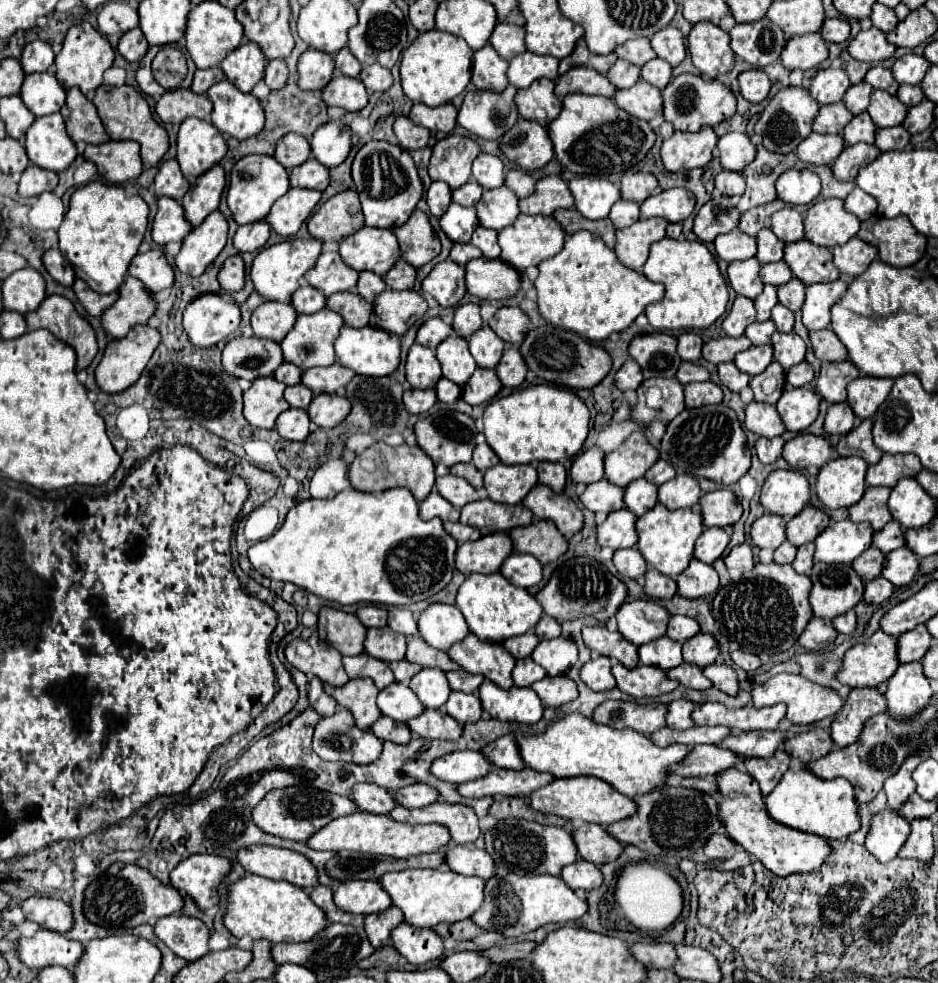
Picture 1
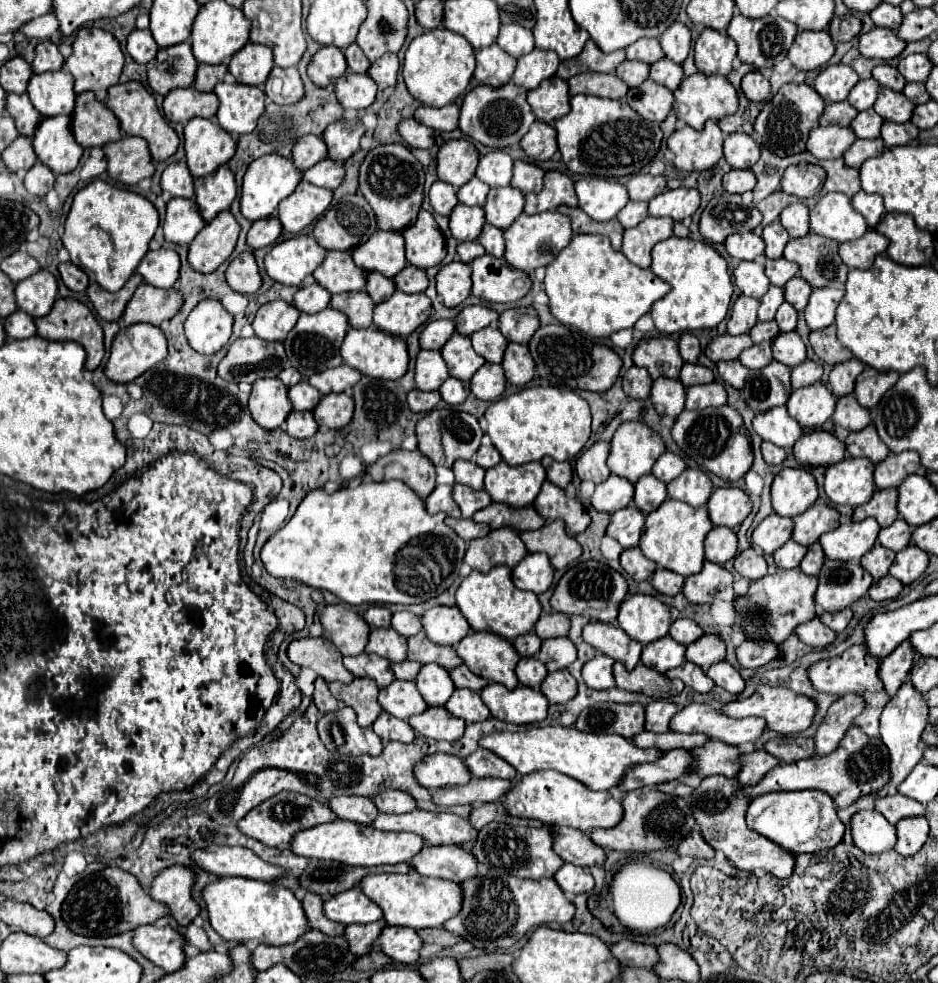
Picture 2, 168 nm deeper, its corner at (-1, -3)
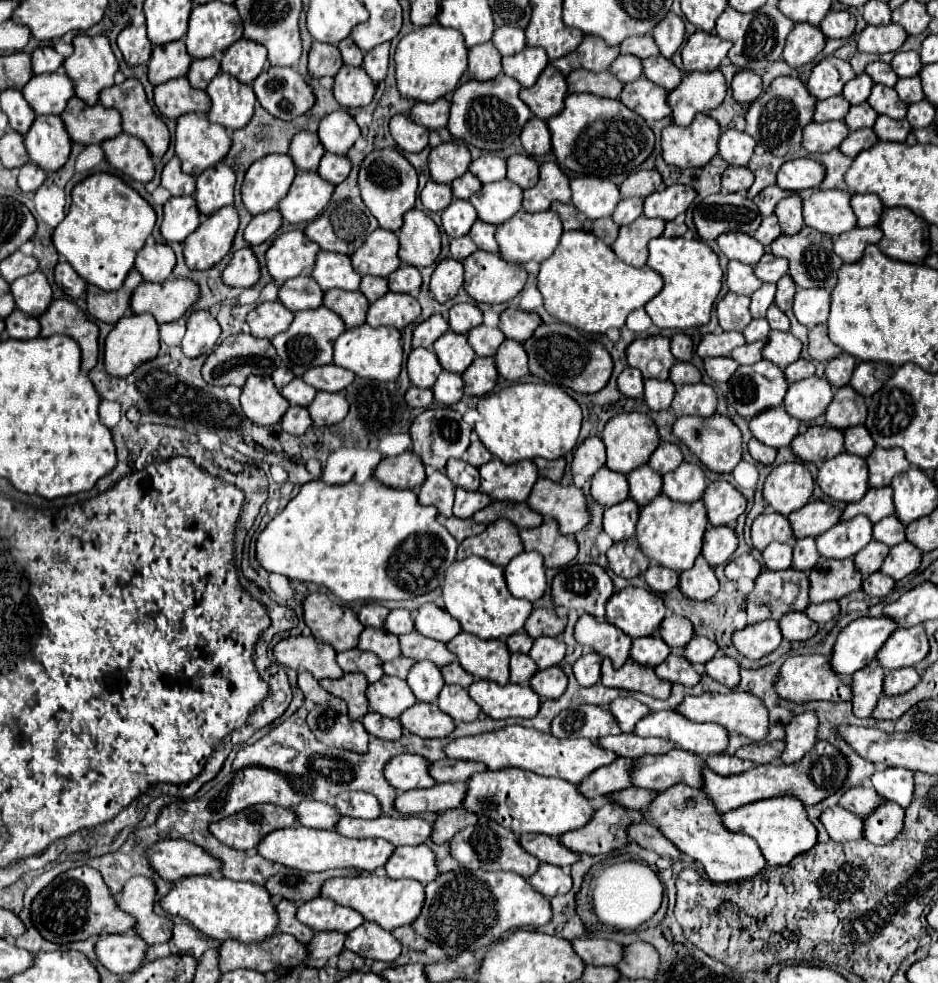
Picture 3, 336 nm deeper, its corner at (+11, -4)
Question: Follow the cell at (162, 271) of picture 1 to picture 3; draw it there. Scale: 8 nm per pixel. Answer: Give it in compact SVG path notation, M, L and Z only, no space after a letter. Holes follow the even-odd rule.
M167 243L145 245L135 261L135 269L143 275L145 281L163 283L175 269L175 253Z

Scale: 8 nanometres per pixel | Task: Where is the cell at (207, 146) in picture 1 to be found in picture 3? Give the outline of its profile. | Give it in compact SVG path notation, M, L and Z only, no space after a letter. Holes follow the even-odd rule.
M185 113L177 119L175 153L187 175L201 175L201 171L219 163L229 147L229 131L217 123L209 123L205 115Z

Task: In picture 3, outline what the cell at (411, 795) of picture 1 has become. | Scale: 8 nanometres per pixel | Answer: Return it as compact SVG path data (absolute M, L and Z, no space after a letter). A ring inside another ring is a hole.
M351 791L345 795L337 795L335 809L345 817L375 819L381 815L381 805L371 793L365 793L365 791Z

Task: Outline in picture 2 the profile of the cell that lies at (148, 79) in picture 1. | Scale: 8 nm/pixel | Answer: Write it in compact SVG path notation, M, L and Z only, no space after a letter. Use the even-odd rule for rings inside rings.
M189 42L161 48L147 68L149 88L165 96L173 88L189 88L195 80L197 60Z

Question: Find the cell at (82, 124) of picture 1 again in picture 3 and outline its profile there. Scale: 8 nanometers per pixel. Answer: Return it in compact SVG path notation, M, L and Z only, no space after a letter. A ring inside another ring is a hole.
M79 97L69 99L67 109L61 113L67 133L73 143L93 145L121 133L121 117L115 109L107 109L101 103L95 107L85 105Z

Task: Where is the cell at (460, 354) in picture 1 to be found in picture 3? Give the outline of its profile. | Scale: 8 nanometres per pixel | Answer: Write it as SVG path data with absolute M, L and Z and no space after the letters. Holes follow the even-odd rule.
M447 331L445 335L441 335L441 339L437 339L437 343L433 345L433 351L437 353L441 367L453 373L463 373L477 357L469 347L467 337L457 335L455 331Z

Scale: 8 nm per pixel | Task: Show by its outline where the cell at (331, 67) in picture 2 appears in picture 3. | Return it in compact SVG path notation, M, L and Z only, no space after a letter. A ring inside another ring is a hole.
M313 43L309 51L309 73L313 77L325 77L325 75L333 77L341 67L343 67L343 59L337 45Z

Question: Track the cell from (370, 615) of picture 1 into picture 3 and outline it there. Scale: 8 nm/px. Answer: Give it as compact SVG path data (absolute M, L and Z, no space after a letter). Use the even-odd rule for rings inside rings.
M367 603L361 607L359 611L359 621L365 625L365 627L383 627L383 621L387 619L389 615L389 609L379 605L379 603Z

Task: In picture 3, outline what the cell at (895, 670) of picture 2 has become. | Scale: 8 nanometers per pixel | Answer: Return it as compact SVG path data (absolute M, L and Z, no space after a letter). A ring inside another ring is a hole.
M877 661L869 663L861 671L853 673L851 687L853 687L853 715L855 717L869 717L873 707L877 705L879 697L883 695L883 675L885 671Z

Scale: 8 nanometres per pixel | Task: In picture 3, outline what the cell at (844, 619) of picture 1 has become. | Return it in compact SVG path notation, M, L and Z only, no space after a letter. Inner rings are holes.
M825 601L825 603L819 603L819 605L809 603L805 613L815 623L829 623L839 615L839 603L837 601Z

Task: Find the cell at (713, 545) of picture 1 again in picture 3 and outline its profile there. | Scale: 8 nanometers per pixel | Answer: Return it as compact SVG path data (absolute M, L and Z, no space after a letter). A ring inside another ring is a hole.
M709 525L707 527L701 555L707 559L707 563L711 567L729 563L735 549L737 549L737 535L731 527L725 527L725 525L721 525L721 527Z

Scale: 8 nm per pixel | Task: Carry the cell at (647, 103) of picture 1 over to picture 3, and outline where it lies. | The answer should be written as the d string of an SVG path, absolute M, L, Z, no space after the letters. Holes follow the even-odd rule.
M645 75L625 83L619 101L641 115L645 121L657 121L671 115L671 107L667 105L667 91L645 79Z

